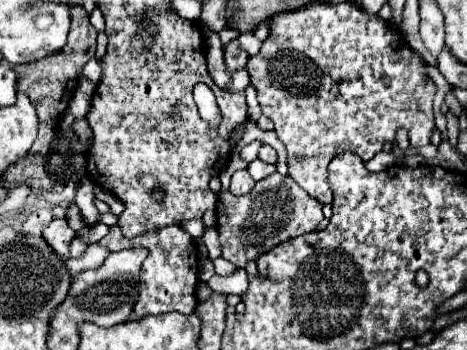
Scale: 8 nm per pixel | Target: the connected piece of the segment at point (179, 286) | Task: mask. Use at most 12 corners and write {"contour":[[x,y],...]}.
{"contour":[[111,226],[109,252],[147,248],[135,318],[191,314],[199,260],[179,226],[125,238]]}

